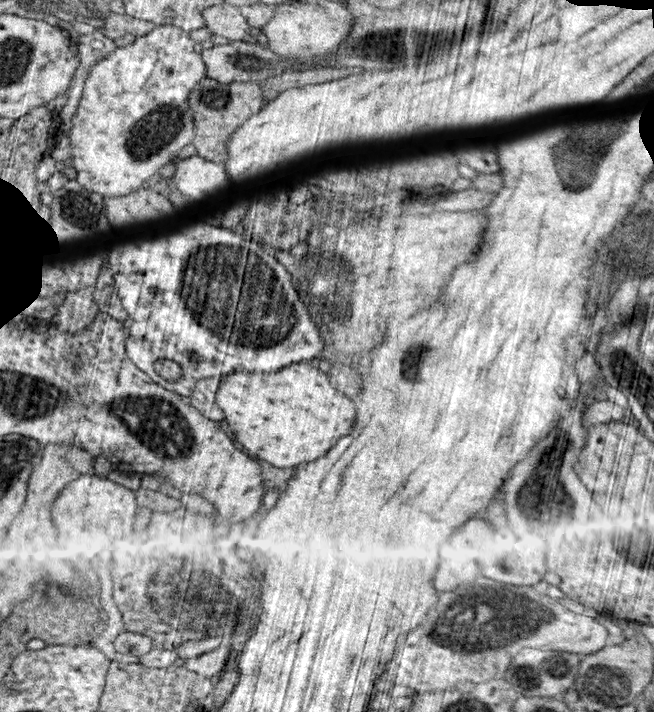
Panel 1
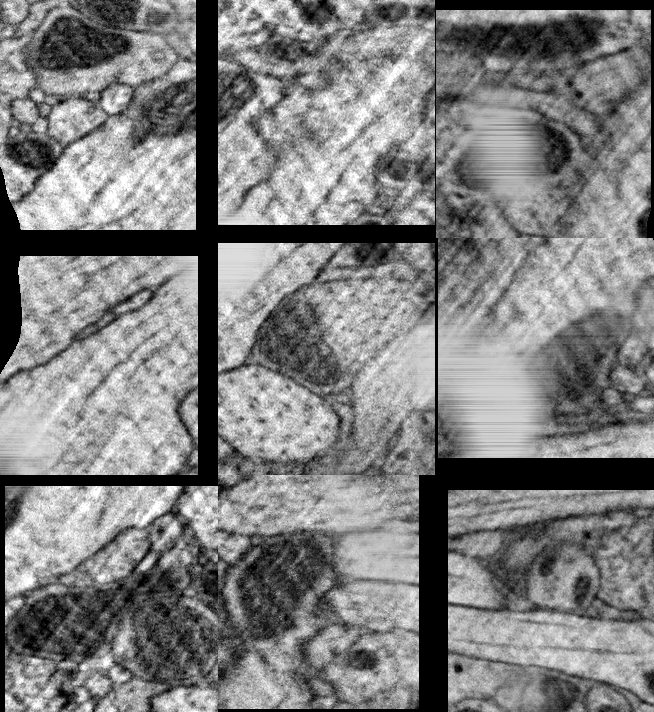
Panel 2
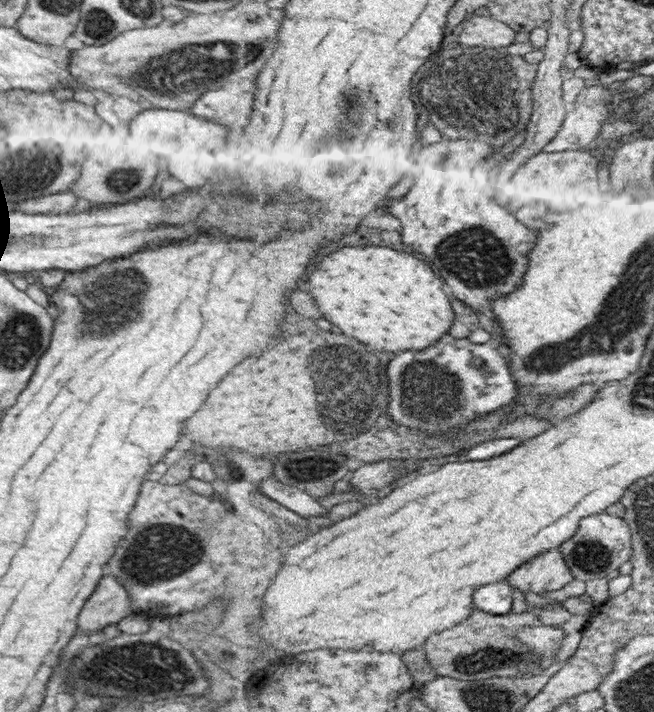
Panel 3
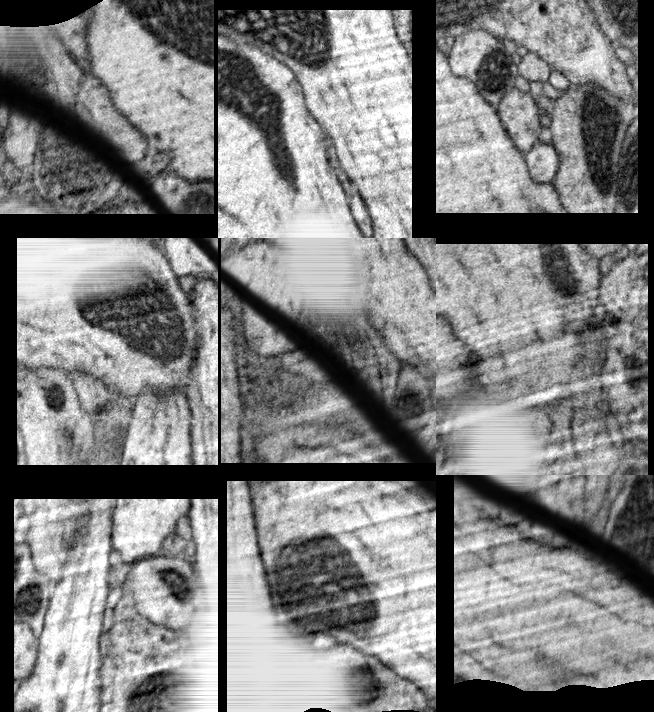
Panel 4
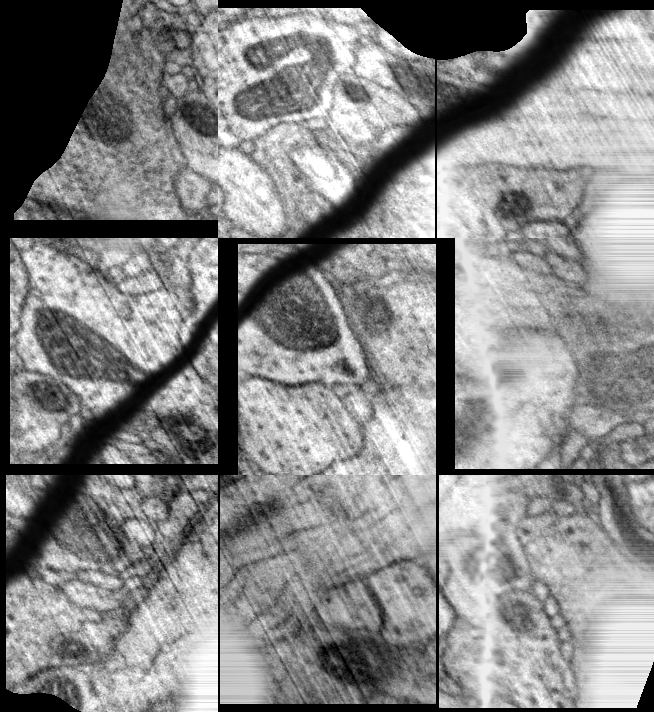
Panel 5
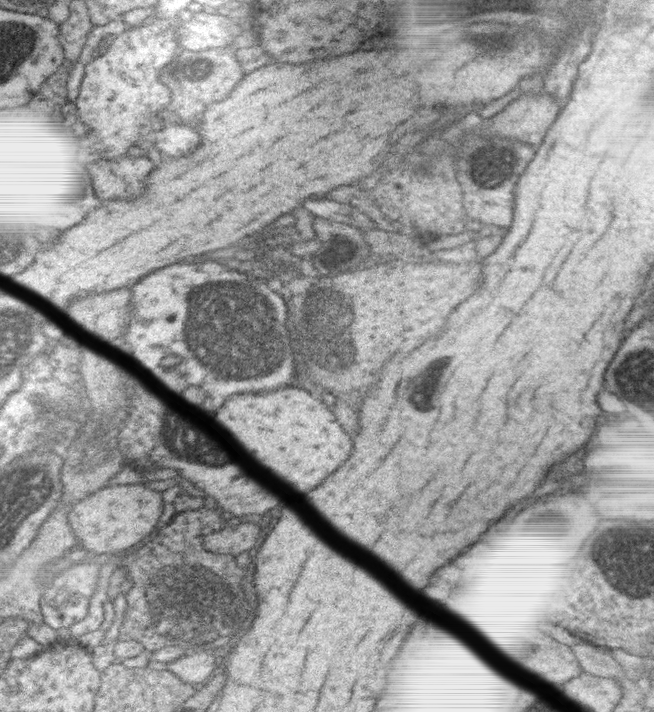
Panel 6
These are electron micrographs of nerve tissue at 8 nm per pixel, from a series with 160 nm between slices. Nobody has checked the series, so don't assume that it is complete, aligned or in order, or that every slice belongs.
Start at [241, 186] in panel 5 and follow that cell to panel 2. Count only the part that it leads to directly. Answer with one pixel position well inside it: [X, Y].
[68, 121]

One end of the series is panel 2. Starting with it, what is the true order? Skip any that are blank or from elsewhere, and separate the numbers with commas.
2, 4, 3, 6, 1, 5

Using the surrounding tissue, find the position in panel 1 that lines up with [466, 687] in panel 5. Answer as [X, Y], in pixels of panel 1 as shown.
[583, 604]

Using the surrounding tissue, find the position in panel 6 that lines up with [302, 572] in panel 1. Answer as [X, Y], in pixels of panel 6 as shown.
[308, 566]

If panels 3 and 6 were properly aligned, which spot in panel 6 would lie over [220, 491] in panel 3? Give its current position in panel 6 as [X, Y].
[435, 226]

